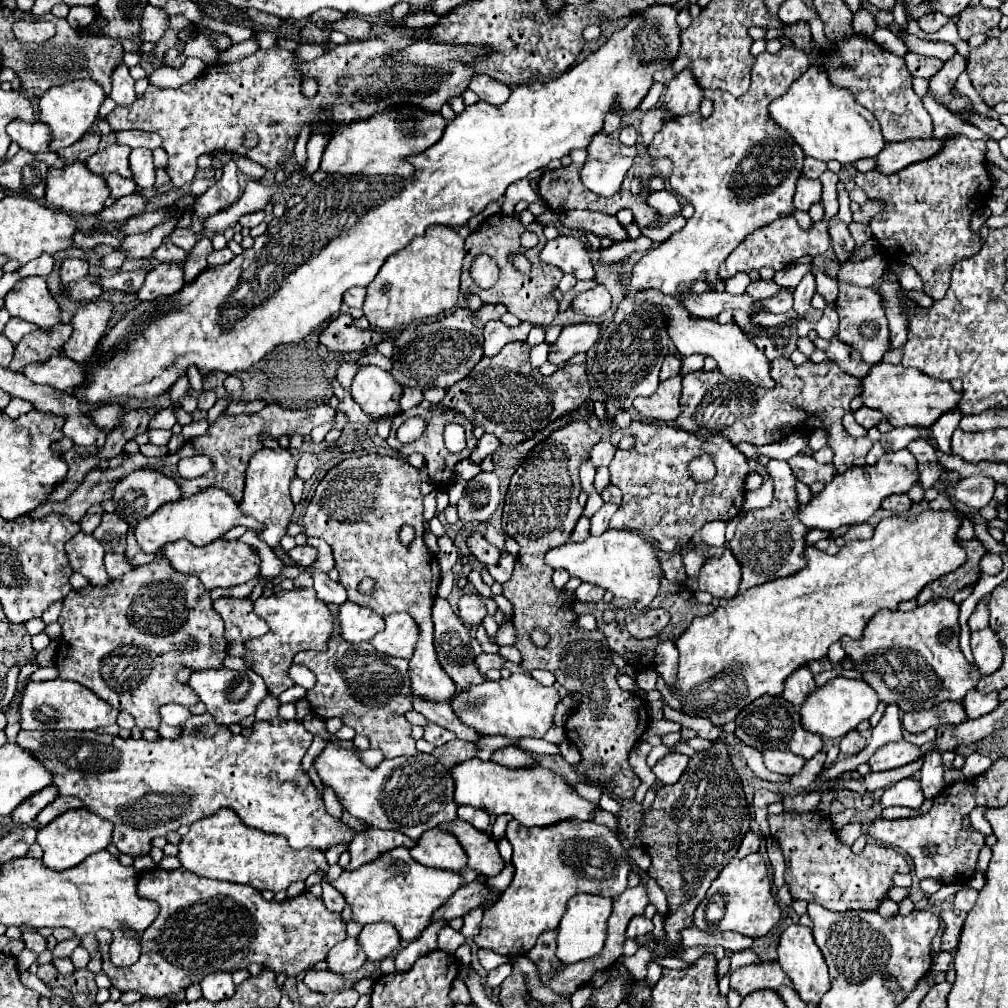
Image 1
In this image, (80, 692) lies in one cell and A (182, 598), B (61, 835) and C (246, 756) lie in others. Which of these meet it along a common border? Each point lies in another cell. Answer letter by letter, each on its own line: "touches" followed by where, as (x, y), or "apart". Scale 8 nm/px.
A: touches (91, 690)
B: apart
C: touches (58, 730)

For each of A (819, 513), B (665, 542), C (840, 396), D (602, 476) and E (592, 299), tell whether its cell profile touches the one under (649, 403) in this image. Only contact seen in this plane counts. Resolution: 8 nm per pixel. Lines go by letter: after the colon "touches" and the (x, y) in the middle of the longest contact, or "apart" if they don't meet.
A: apart
B: touches (654, 421)
C: touches (679, 401)
D: apart
E: apart

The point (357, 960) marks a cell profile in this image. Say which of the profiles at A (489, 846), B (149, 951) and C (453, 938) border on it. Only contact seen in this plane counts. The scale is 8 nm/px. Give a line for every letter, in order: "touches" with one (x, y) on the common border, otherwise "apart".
A: apart
B: touches (335, 945)
C: apart

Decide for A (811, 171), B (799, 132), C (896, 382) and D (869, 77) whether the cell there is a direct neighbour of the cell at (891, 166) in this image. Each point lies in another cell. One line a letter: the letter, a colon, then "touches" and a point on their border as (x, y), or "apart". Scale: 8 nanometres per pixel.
A: apart
B: touches (880, 150)
C: apart
D: touches (908, 139)

